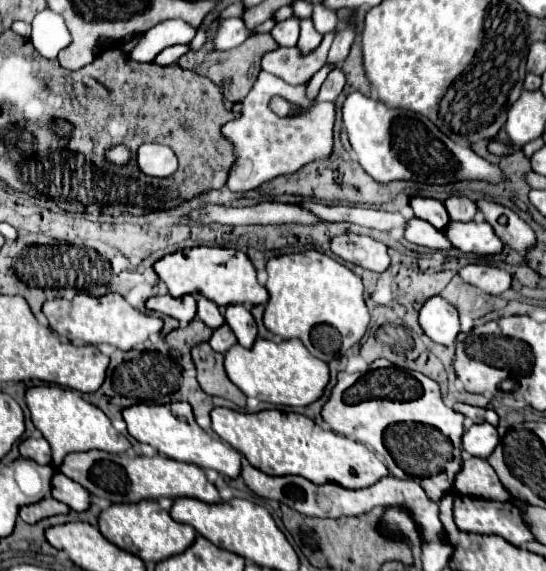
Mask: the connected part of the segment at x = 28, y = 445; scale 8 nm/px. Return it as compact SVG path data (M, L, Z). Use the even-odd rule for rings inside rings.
M24 439L20 443L20 455L26 457L26 459L32 459L36 461L38 465L48 465L52 461L50 457L50 445L46 439Z

